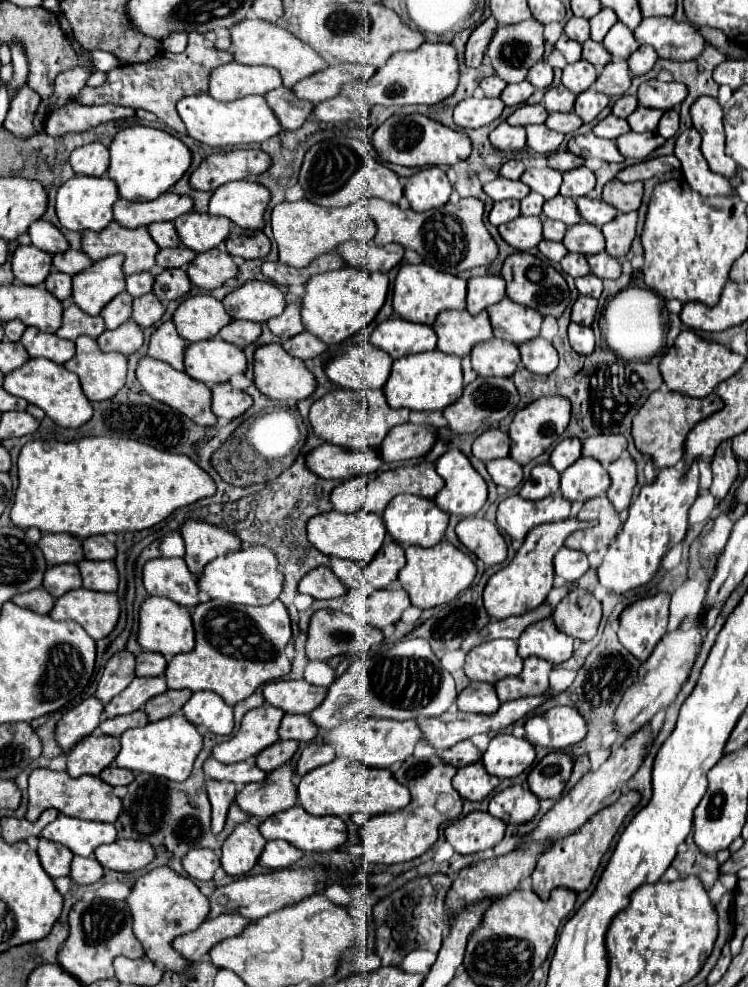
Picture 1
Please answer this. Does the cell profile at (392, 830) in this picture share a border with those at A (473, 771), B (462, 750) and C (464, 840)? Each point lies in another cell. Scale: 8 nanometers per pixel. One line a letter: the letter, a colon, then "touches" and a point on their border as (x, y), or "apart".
A: touches (454, 787)
B: touches (447, 763)
C: touches (452, 821)

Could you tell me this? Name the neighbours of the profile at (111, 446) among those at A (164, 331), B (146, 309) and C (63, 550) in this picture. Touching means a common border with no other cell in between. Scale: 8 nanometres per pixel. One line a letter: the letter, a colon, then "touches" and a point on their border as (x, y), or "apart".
A: apart
B: apart
C: touches (66, 533)

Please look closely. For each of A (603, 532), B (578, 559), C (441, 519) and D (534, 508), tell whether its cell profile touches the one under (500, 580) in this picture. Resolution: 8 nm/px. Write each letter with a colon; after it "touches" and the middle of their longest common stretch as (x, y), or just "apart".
A: touches (581, 529)
B: touches (553, 557)
C: apart
D: touches (539, 525)

